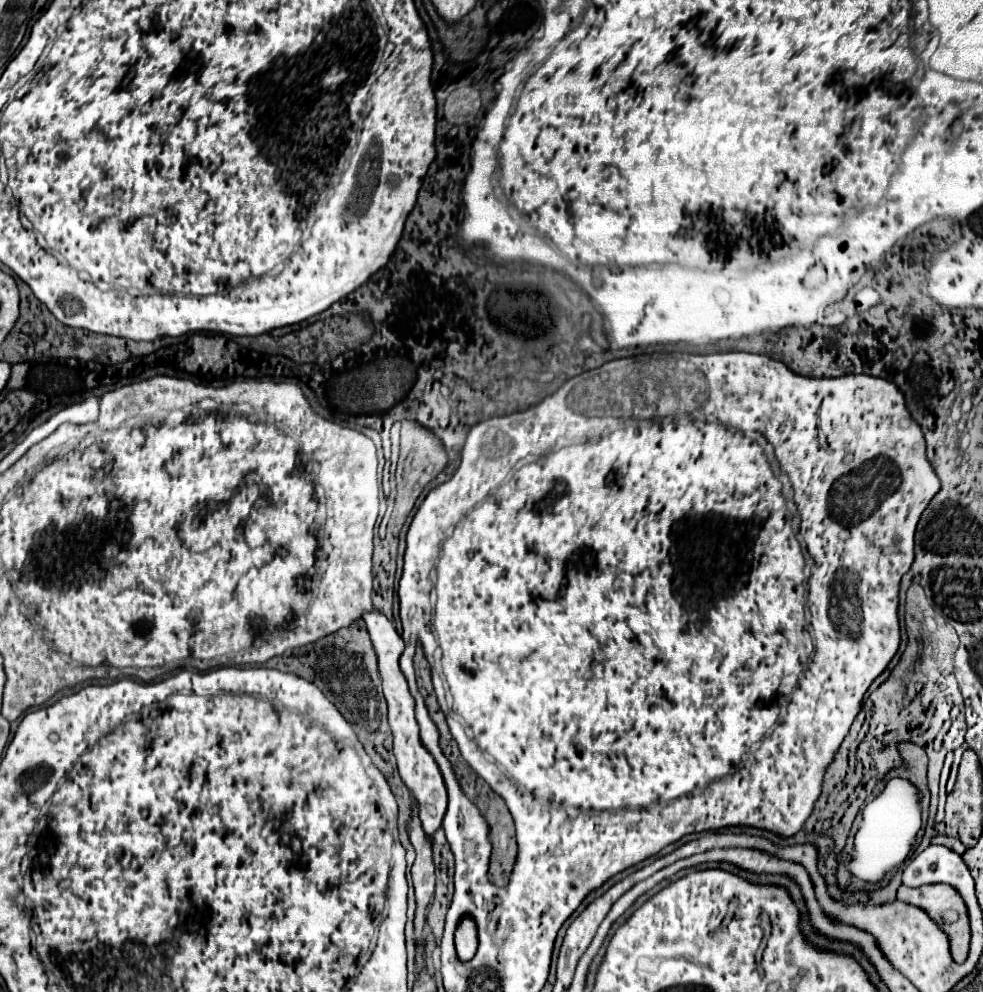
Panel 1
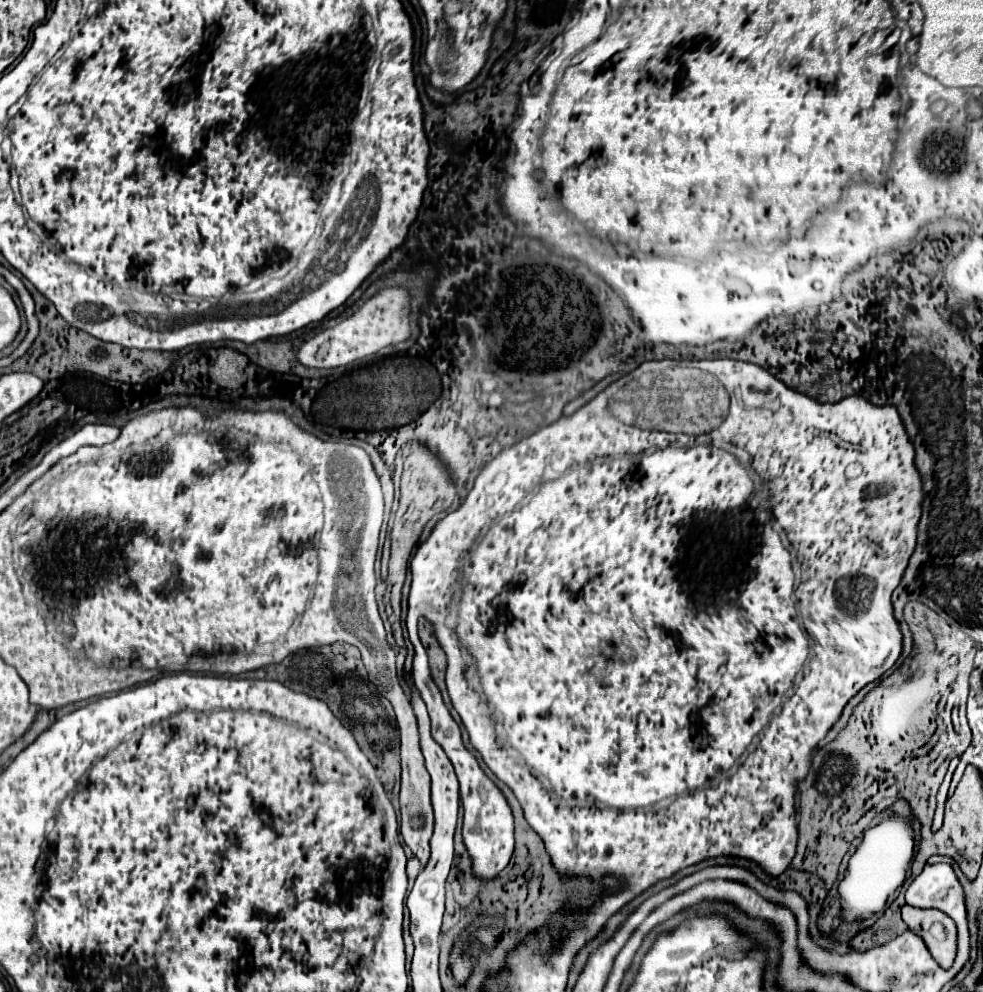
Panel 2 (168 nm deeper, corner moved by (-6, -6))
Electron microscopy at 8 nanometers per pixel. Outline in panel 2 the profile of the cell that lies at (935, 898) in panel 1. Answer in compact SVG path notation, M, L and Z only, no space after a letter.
M910 905L902 907L902 921L906 927L922 937L930 955L940 967L952 965L956 955L956 927L954 921L938 909L916 909Z

